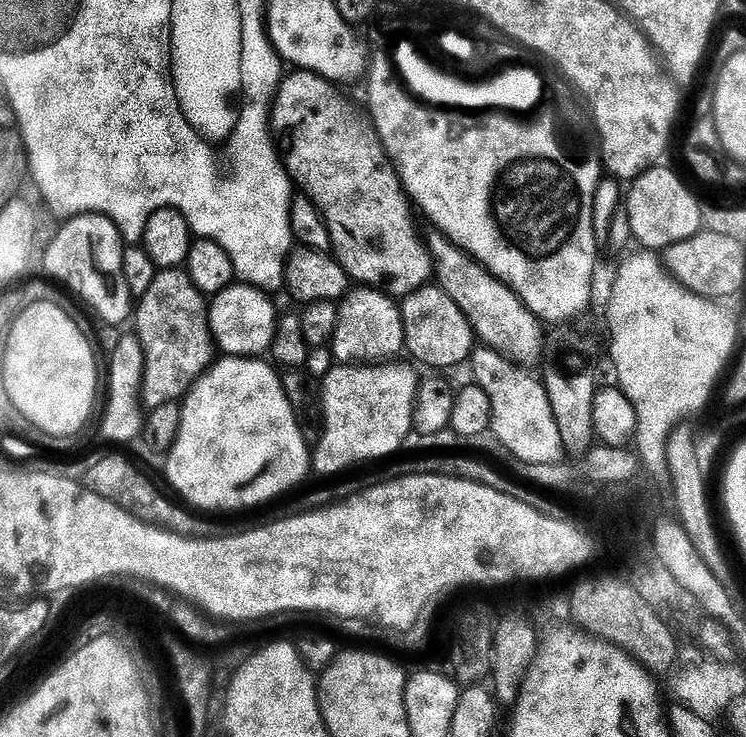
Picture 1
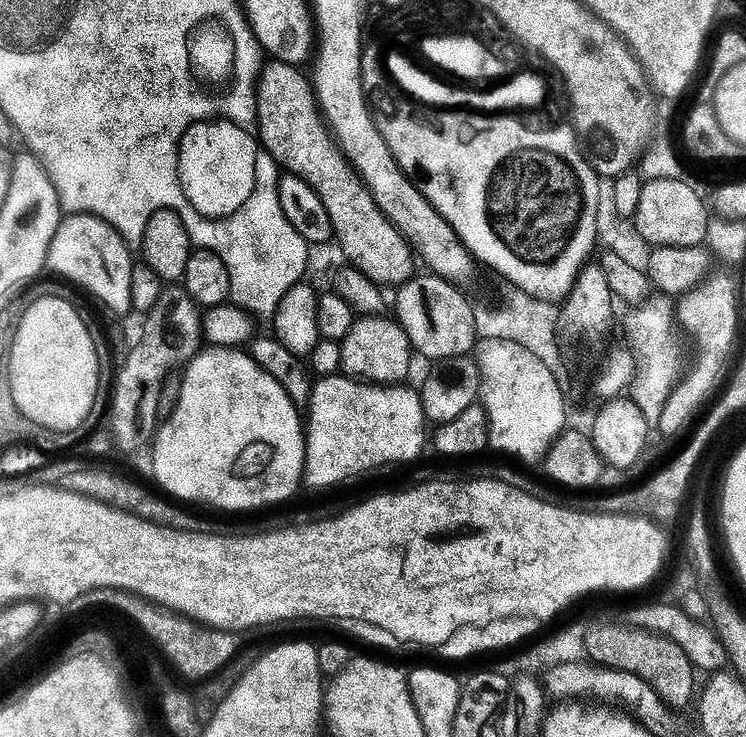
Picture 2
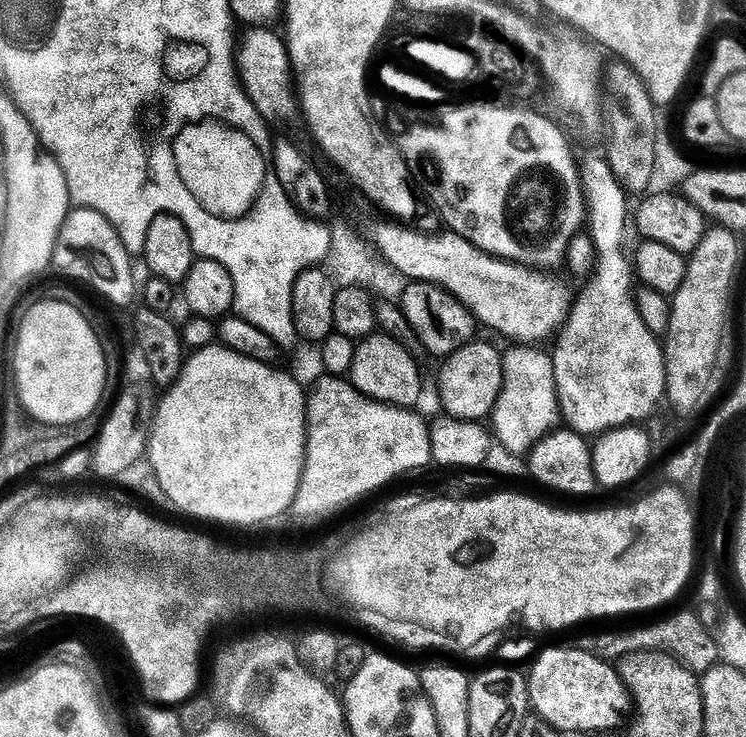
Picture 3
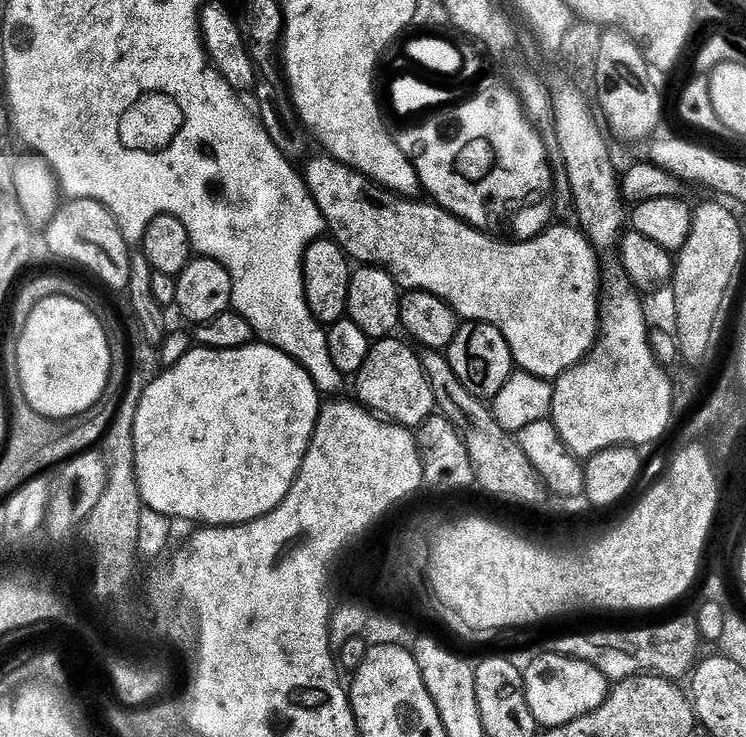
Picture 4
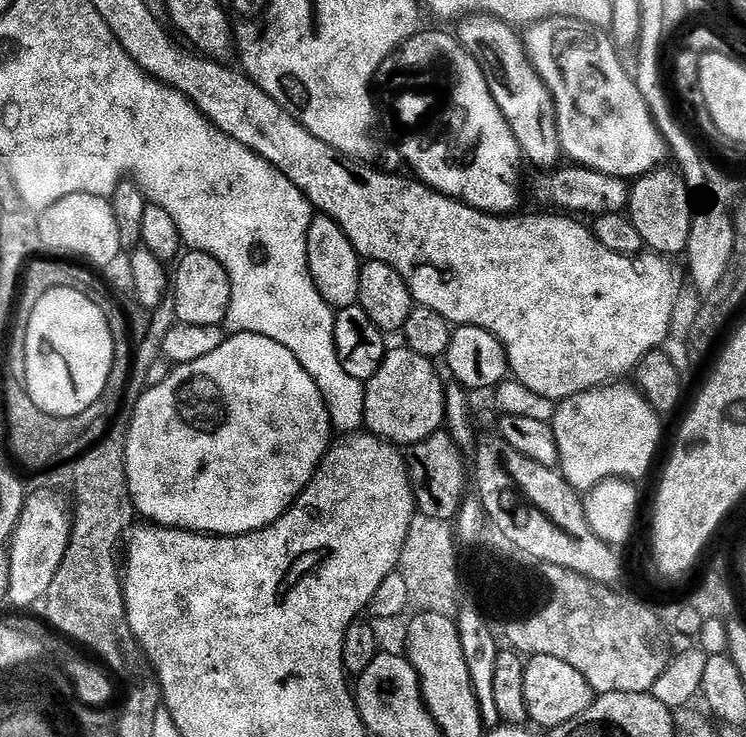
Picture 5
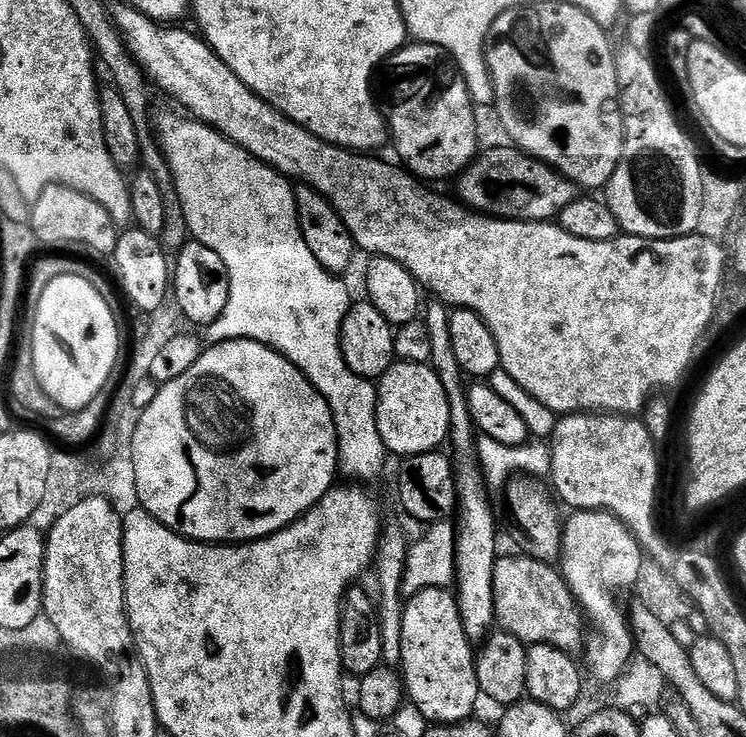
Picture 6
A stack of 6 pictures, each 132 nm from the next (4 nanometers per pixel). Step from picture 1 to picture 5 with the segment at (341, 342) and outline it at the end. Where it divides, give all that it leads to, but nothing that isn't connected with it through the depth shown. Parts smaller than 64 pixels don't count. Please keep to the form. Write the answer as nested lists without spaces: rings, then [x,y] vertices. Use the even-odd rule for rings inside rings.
[[[407,346],[399,347],[389,347],[374,378],[366,381],[364,422],[371,435],[397,446],[411,446],[445,427],[446,384],[440,381],[433,361]]]

